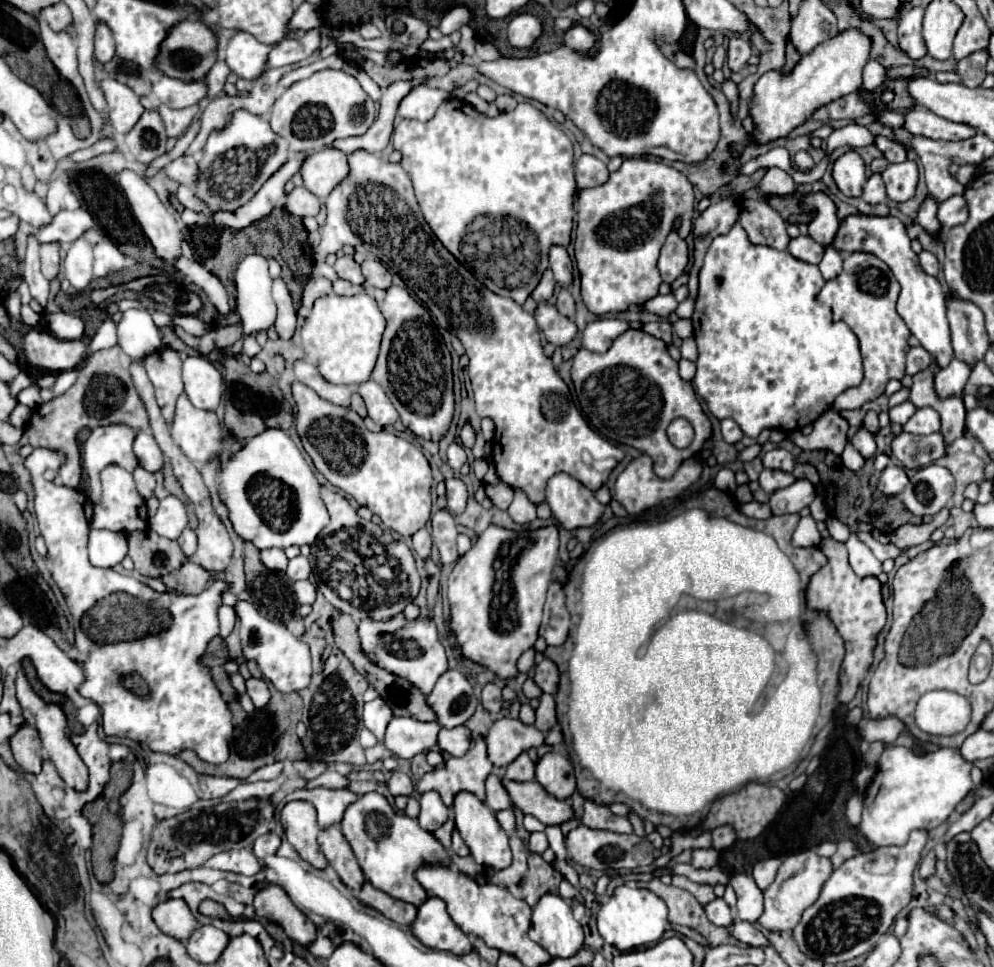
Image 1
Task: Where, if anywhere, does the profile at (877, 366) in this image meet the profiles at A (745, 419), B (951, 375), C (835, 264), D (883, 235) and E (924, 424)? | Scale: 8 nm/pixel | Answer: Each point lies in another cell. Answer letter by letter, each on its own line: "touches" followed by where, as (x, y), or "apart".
A: touches (861, 360)
B: apart
C: touches (840, 272)
D: touches (894, 277)
E: apart

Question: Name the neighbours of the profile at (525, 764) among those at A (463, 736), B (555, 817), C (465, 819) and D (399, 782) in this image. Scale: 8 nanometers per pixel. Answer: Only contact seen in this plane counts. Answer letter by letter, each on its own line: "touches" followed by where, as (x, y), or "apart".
A: apart
B: touches (518, 781)
C: apart
D: apart

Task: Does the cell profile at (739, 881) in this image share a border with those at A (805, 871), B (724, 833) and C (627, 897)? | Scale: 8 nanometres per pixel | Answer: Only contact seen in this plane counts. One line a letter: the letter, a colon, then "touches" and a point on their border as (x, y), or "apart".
A: touches (763, 907)
B: apart
C: apart

